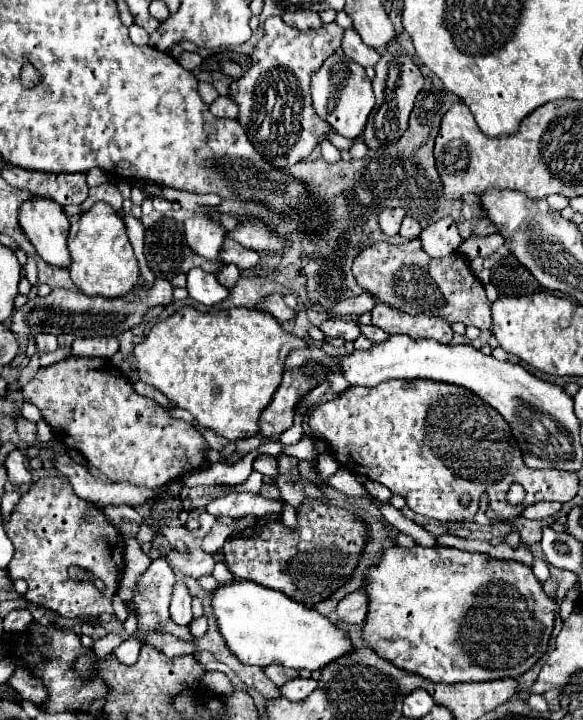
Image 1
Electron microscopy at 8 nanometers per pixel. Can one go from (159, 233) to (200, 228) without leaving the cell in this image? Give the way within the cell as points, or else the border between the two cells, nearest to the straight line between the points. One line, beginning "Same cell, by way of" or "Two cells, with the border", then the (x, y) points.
Two cells, with the border (183, 221), (184, 238), (186, 239), (188, 246), (191, 248), (192, 254), (199, 255), (200, 258), (205, 258), (212, 262), (219, 260)

